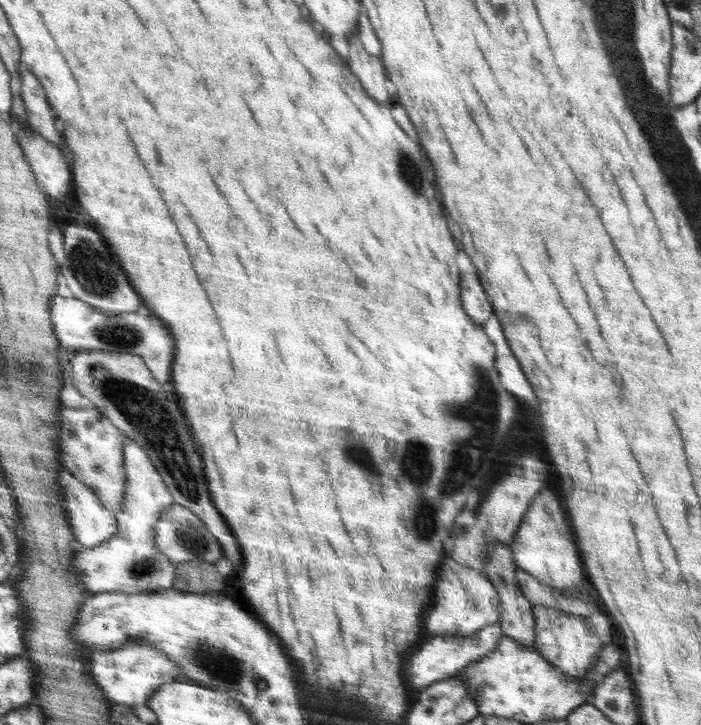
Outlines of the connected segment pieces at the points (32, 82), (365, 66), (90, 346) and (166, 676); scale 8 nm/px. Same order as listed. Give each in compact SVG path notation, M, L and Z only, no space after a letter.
M23 68L19 73L21 74L21 95L25 104L29 128L48 142L61 148L54 110L48 104L44 87L38 77L32 74L28 68Z
M359 29L348 38L350 63L349 69L359 78L368 96L384 106L392 107L394 103L392 88L387 82L386 71L381 62L370 57L362 46Z
M53 296L49 311L51 312L52 330L56 334L60 347L79 351L106 350L106 352L140 356L145 367L154 375L160 386L170 383L174 340L168 328L164 328L164 324L158 318L136 312L103 311L74 296L70 298Z
M128 643L118 648L102 648L100 651L94 649L90 650L88 656L90 656L90 658L85 657L87 670L90 668L90 674L94 674L94 676L90 676L90 678L94 678L96 686L100 688L100 692L102 692L108 700L118 702L118 704L128 704L132 706L132 704L147 703L161 684L168 684L178 678L184 678L184 676L180 676L181 668L176 663L173 663L168 655L144 643Z

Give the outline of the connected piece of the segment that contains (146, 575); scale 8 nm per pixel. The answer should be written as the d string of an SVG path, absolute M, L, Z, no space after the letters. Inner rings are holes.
M125 436L123 440L122 456L124 456L126 484L124 500L121 507L115 512L117 520L116 534L97 547L77 552L73 564L71 564L71 571L77 574L81 587L84 587L85 591L90 593L112 592L112 590L125 593L144 593L144 590L164 590L164 588L170 588L174 584L175 566L165 554L162 554L156 548L153 532L159 514L174 503L173 496L166 488L154 464L146 457L144 449L129 436Z

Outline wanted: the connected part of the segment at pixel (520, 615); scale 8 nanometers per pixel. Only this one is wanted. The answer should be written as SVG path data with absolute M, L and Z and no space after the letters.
M493 542L487 548L489 554L487 554L487 561L485 562L485 572L488 580L494 585L497 590L500 601L500 616L499 625L502 629L504 637L512 638L516 642L523 644L524 646L533 646L535 641L535 616L531 605L522 595L518 581L515 577L517 564L513 559L513 554L510 546L506 544L500 544L499 542Z

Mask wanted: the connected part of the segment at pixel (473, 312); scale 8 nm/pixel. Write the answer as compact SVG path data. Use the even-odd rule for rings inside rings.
M472 272L462 274L462 280L459 282L461 291L462 308L476 324L482 324L488 320L488 316L492 314L492 306L490 300L484 292L484 288L480 286L478 278Z

